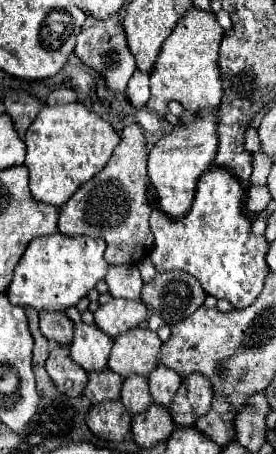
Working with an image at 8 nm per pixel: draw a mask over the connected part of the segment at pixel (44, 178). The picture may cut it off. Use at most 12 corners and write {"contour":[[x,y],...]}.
{"contour":[[42,106],[26,132],[30,194],[60,208],[120,136],[86,106]]}

